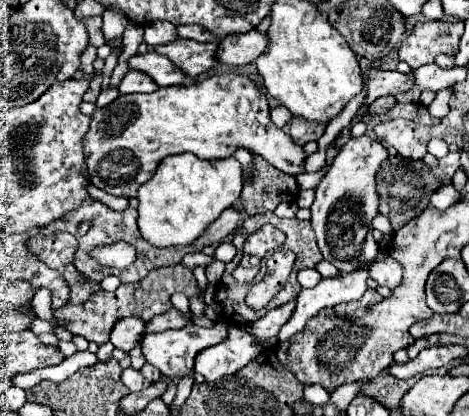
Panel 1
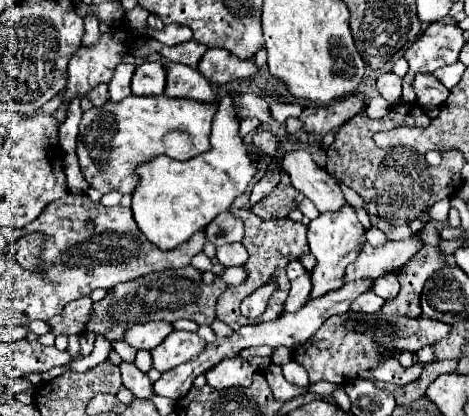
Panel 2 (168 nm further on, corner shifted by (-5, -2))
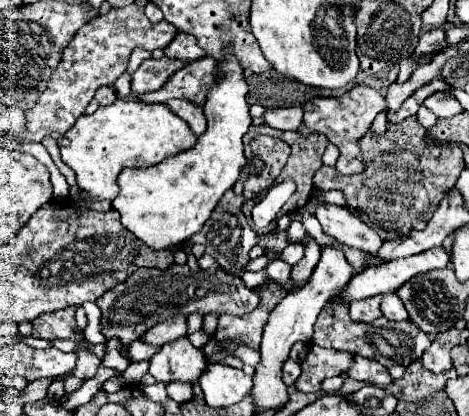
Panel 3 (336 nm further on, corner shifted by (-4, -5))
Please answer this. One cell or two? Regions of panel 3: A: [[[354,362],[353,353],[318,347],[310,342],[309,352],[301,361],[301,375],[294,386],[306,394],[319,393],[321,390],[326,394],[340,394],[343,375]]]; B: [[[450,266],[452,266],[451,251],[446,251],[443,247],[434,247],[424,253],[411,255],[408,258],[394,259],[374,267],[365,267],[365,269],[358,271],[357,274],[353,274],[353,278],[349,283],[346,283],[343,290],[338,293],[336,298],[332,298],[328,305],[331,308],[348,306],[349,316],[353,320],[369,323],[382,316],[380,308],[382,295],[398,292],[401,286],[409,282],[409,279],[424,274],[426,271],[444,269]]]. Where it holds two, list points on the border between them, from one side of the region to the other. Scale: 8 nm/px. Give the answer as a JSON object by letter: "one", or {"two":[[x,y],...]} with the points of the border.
{"A":{"two":[[342,376],[327,377],[321,384],[322,389]]},"B":{"two":[[381,296],[378,294],[368,296],[359,301],[354,301],[348,306]]}}

